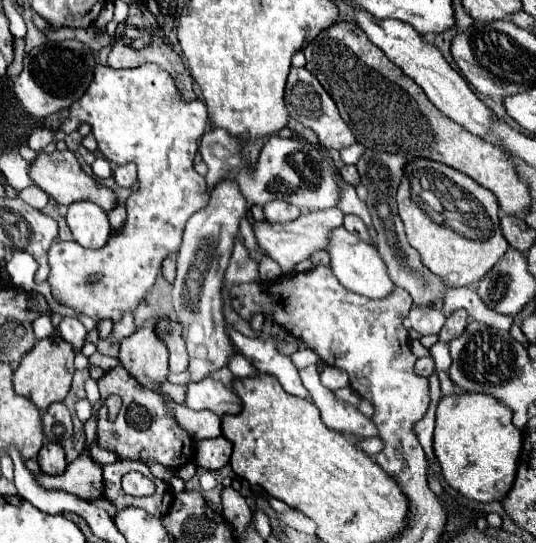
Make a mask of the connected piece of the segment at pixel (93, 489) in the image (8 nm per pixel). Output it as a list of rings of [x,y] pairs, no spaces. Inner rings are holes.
[[[95,420],[85,422],[85,450],[67,466],[67,470],[59,476],[47,476],[39,474],[37,480],[41,486],[49,490],[67,490],[79,498],[95,500],[103,498],[103,476],[101,476],[101,464],[95,462],[89,454],[91,444],[95,444],[97,424]]]

